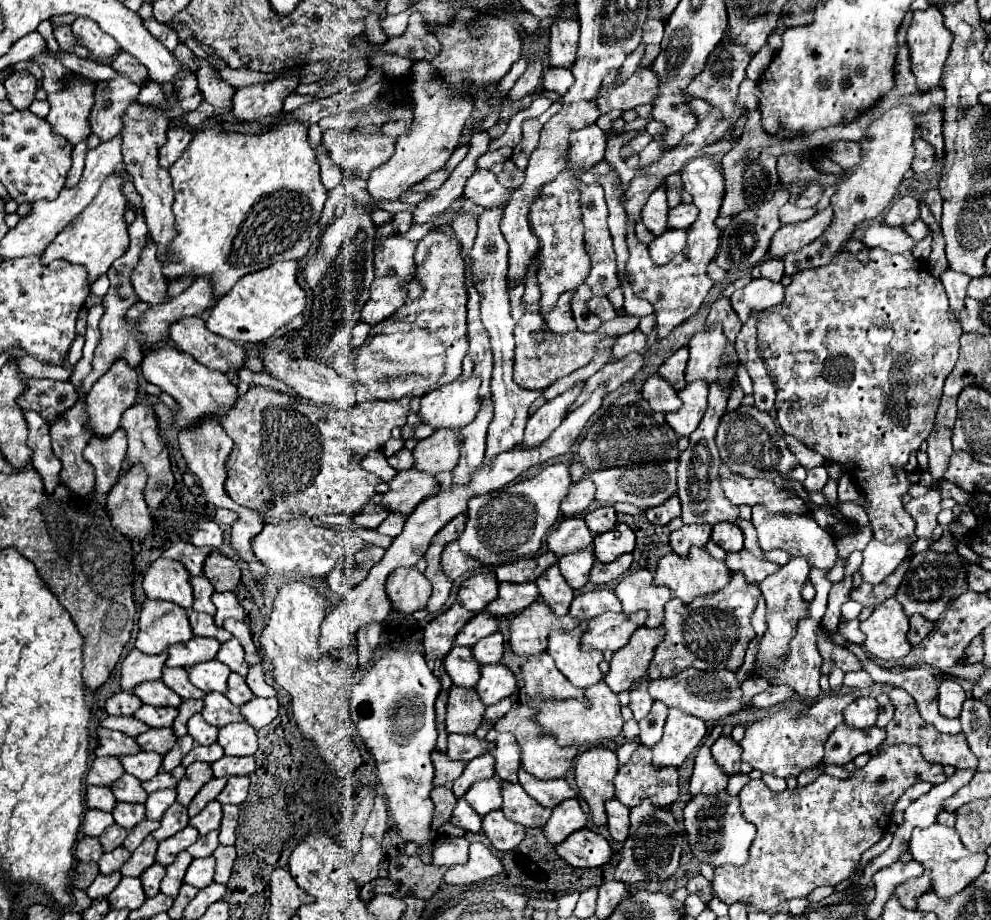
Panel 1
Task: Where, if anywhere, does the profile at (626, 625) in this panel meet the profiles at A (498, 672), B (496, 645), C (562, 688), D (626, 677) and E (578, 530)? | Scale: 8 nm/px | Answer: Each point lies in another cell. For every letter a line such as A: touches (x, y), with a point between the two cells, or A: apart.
A: apart
B: apart
C: apart
D: touches (628, 638)
E: apart

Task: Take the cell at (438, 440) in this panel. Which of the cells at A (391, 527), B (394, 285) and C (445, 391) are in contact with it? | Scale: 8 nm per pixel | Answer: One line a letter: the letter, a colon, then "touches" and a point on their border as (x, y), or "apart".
A: apart
B: apart
C: touches (449, 427)

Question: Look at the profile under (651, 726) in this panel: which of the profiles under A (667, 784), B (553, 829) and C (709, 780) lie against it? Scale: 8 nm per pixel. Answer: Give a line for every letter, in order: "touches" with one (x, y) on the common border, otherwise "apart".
A: touches (645, 746)
B: apart
C: apart

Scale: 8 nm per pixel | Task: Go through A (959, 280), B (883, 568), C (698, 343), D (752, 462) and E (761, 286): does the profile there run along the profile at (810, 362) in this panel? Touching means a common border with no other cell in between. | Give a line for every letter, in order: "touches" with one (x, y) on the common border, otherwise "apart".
A: touches (947, 299)
B: touches (894, 542)
C: apart
D: touches (777, 425)
E: touches (777, 304)

